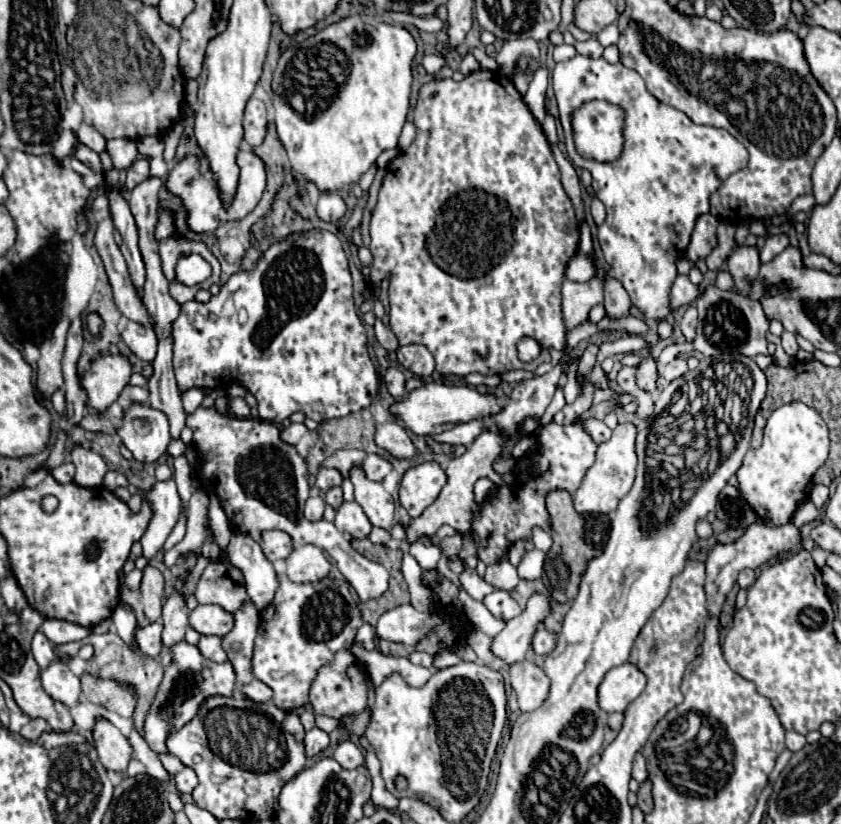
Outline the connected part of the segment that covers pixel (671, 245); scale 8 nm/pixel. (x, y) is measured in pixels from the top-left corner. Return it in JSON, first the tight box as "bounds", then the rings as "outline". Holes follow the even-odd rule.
{"bounds":[551,55,747,319],"outline":[[[575,55],[569,61],[561,61],[555,65],[551,75],[551,85],[555,91],[555,99],[559,105],[559,121],[563,125],[565,135],[565,147],[567,155],[573,165],[585,167],[593,175],[593,191],[603,201],[607,209],[607,219],[599,227],[597,239],[603,249],[603,257],[609,265],[607,275],[621,281],[627,289],[633,305],[647,317],[647,319],[667,319],[673,315],[671,307],[671,285],[677,277],[675,263],[679,257],[683,257],[691,231],[695,227],[695,221],[699,215],[709,213],[709,197],[717,191],[717,187],[735,171],[743,169],[747,165],[747,149],[727,131],[709,127],[709,125],[695,125],[685,113],[677,111],[671,105],[665,105],[657,101],[645,87],[641,75],[629,67],[623,67],[623,63],[607,63],[603,57],[591,59],[583,55]],[[591,99],[605,99],[609,103],[615,103],[625,109],[625,147],[617,161],[611,163],[597,163],[591,159],[585,159],[577,153],[573,143],[573,131],[571,131],[571,113],[585,101]]]}

